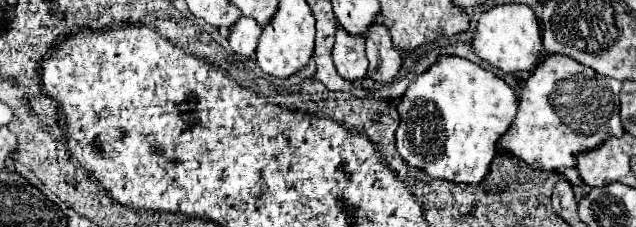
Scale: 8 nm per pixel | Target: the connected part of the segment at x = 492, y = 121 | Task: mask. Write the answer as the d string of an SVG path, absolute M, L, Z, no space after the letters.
M438 56L438 60L422 72L404 92L398 102L400 124L396 130L396 148L404 162L424 170L432 178L478 184L486 174L490 160L496 154L498 138L508 130L518 112L518 100L512 88L490 70L458 56Z

